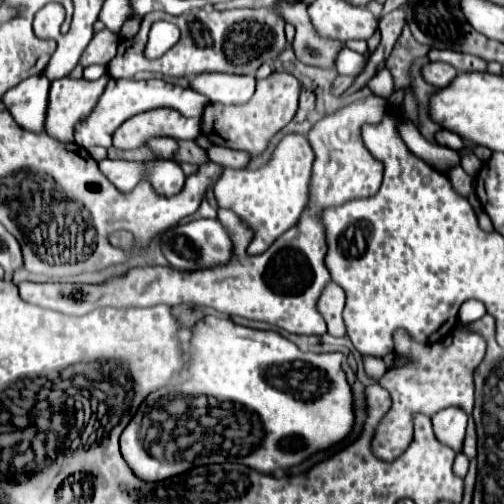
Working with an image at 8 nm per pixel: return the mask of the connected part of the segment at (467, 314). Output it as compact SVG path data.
M468 299L462 303L458 319L460 319L460 323L472 323L472 321L480 319L482 315L486 315L484 304L475 299Z

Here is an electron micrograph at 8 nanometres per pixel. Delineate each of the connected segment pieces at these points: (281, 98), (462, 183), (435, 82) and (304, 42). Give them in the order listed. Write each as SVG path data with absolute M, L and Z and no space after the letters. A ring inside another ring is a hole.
M274 71L266 79L256 81L256 91L252 99L244 105L208 103L202 113L202 135L206 135L214 145L230 149L254 147L254 155L262 155L270 139L294 117L298 95L300 95L298 79L290 73Z
M458 165L452 168L448 174L454 189L460 193L460 195L470 195L474 190L474 179L469 176L463 168Z
M428 63L422 67L422 77L426 83L430 83L432 87L446 87L454 77L456 77L456 69L448 63Z
M298 1L294 5L280 5L280 9L282 9L286 21L296 27L296 37L292 41L296 59L302 61L304 65L332 69L344 43L336 41L336 39L320 37L312 25L310 15L306 13L306 5L302 1Z

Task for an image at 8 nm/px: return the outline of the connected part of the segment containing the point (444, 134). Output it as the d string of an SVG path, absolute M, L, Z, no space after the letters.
M440 129L440 131L434 135L434 139L436 139L436 143L440 143L440 145L444 145L444 147L452 147L452 149L462 149L462 147L464 147L462 137L458 137L456 133L446 131L446 129Z

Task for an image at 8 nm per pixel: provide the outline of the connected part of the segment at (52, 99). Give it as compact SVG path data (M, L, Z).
M108 75L100 77L98 81L72 79L72 77L52 81L48 93L44 131L62 143L72 143L74 123L82 121L92 111L106 83Z

